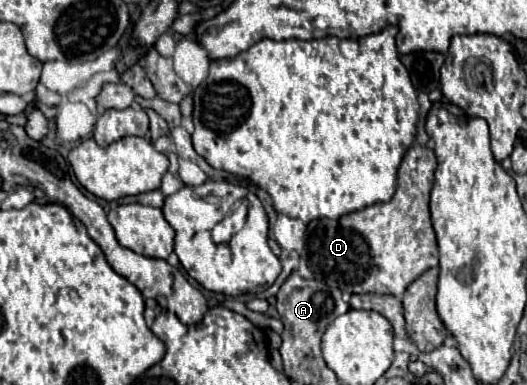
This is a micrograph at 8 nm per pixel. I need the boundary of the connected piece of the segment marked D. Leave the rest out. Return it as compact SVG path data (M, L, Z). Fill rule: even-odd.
M414 143L398 169L398 187L388 203L344 215L336 221L308 223L308 269L316 281L332 283L346 293L378 293L402 297L406 287L430 267L438 267L436 235L430 223L430 189L434 185L436 155Z

